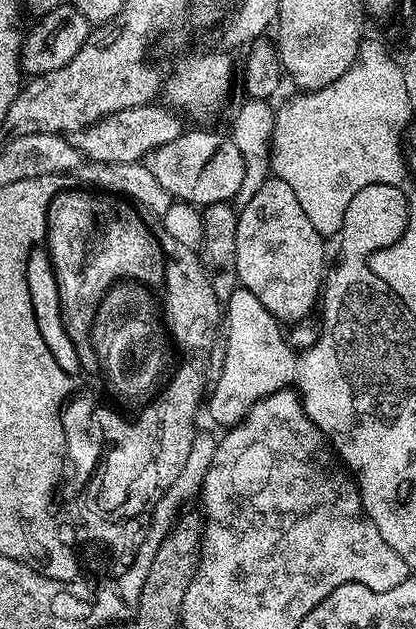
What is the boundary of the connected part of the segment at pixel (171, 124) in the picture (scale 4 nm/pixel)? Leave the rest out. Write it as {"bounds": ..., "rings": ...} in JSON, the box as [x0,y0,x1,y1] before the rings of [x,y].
{"bounds":[71,102,183,163],"rings":[[[156,102],[144,103],[131,109],[123,109],[119,113],[111,113],[98,123],[92,123],[72,136],[71,142],[82,156],[94,163],[110,163],[111,161],[131,161],[140,163],[145,156],[167,141],[175,141],[175,137],[183,134],[182,116],[178,112]]]}

